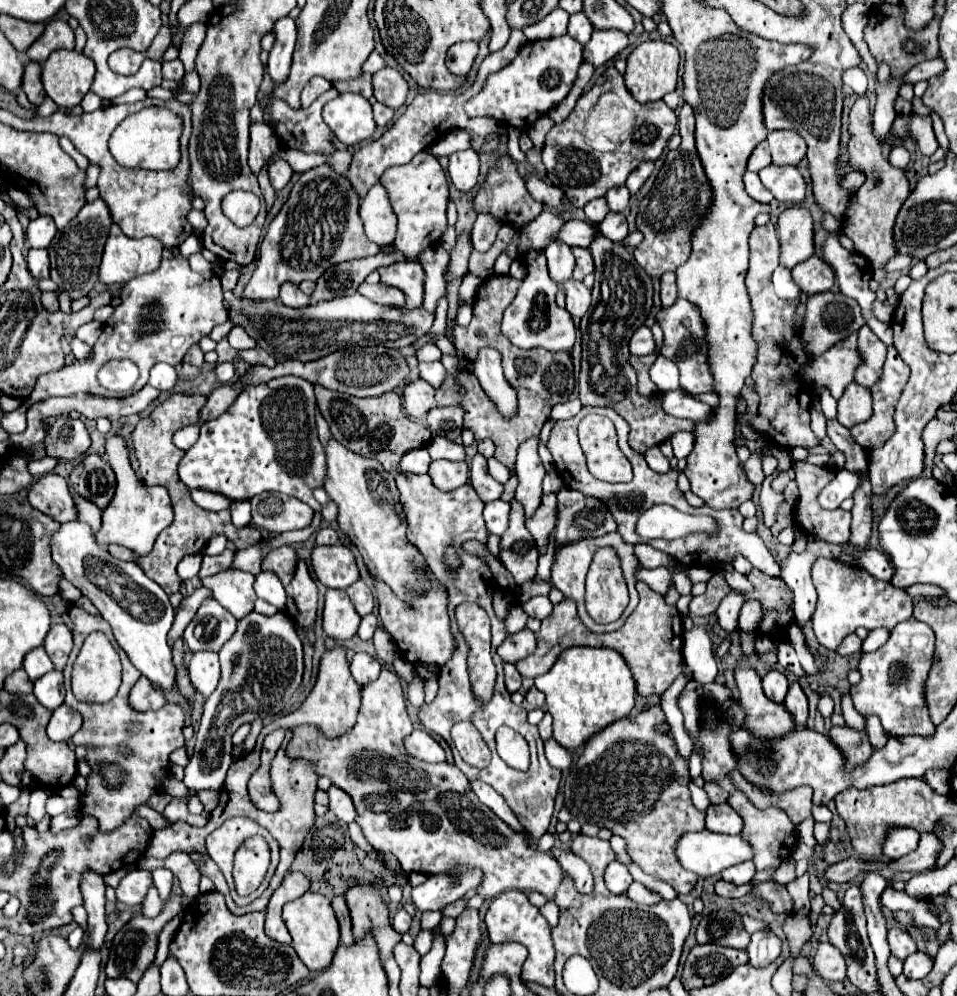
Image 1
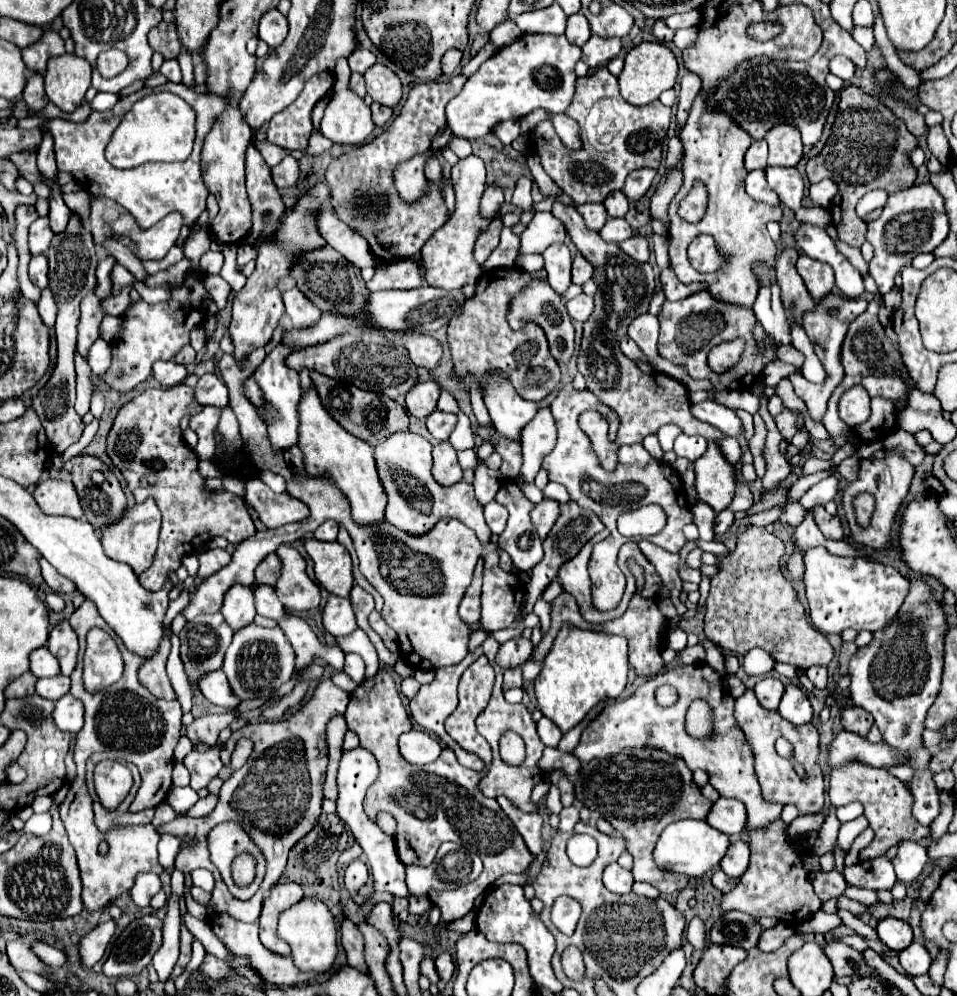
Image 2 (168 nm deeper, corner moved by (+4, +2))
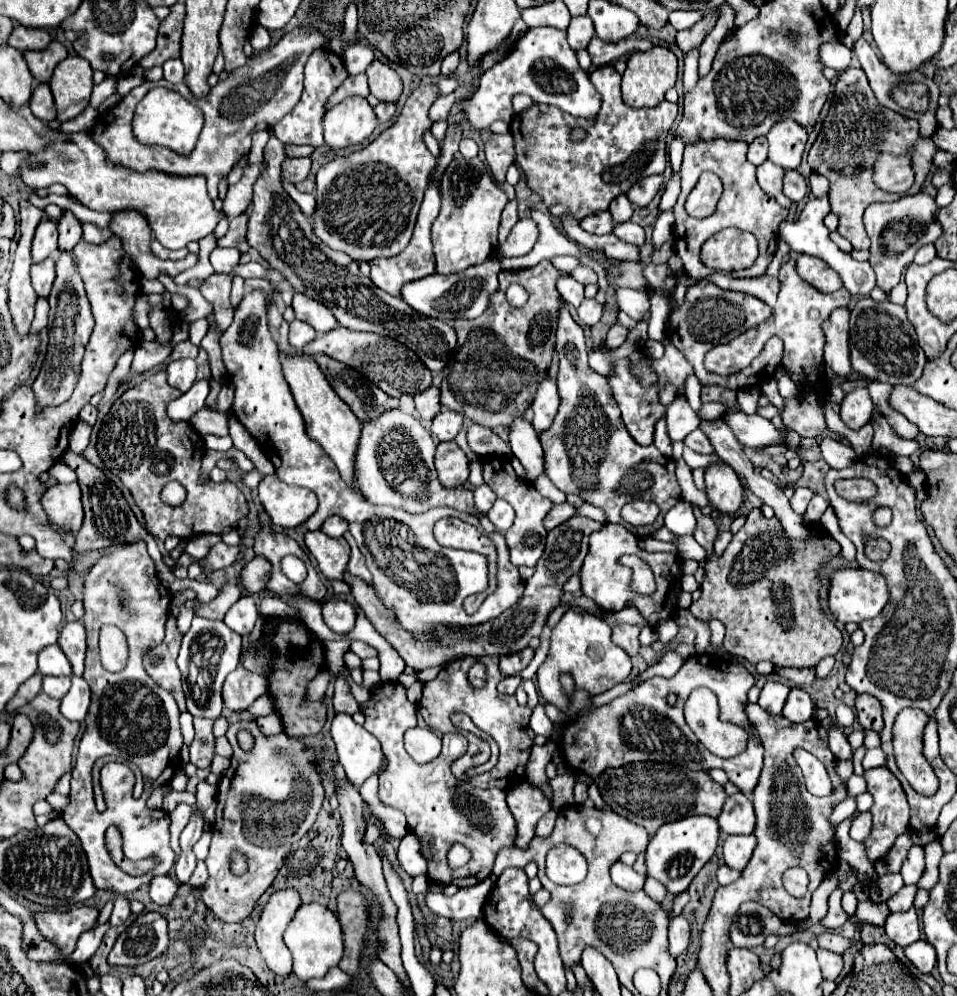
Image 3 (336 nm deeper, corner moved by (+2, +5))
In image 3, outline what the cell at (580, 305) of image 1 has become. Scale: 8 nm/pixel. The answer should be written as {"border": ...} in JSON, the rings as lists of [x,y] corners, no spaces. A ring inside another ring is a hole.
{"border":[[[585,299],[585,301],[581,303],[581,307],[577,307],[577,315],[579,315],[579,319],[581,319],[585,325],[593,327],[593,325],[597,325],[597,323],[601,321],[603,305],[599,305],[595,299]]]}

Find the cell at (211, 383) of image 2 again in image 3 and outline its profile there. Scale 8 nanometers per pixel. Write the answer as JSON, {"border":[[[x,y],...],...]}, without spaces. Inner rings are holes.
{"border":[[[201,379],[201,381],[195,381],[193,383],[193,387],[187,391],[187,393],[183,393],[179,399],[175,399],[175,401],[171,401],[169,403],[169,417],[173,419],[173,421],[189,421],[191,419],[191,415],[195,415],[203,405],[205,405],[205,399],[207,399],[207,395],[209,395],[209,391],[211,391],[211,383],[209,383],[209,379]]]}

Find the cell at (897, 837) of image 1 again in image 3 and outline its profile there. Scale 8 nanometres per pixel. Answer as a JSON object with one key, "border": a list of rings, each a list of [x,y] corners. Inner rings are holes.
{"border":[[[913,845],[903,861],[903,867],[901,867],[901,877],[905,881],[905,885],[915,885],[921,877],[925,869],[925,853],[923,853],[923,847],[917,847]]]}

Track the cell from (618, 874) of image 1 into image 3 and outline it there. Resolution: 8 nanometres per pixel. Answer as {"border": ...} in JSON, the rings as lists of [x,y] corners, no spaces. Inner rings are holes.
{"border":[[[621,861],[613,863],[613,867],[611,867],[611,879],[613,879],[613,883],[617,887],[623,887],[627,891],[639,891],[639,889],[643,889],[643,883],[645,883],[643,875],[635,873],[633,867],[623,865]]]}

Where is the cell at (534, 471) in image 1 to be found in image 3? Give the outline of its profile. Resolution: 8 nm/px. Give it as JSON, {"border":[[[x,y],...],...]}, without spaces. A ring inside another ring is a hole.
{"border":[[[545,377],[537,389],[537,395],[533,399],[533,427],[537,433],[547,431],[557,415],[559,407],[559,395],[557,395],[557,385],[549,377]]]}

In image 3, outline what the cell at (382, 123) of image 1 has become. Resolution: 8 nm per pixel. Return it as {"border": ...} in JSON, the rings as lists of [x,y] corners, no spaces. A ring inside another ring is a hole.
{"border":[[[379,103],[379,105],[375,107],[375,115],[377,115],[377,119],[379,119],[381,123],[391,121],[391,117],[395,115],[395,103]]]}

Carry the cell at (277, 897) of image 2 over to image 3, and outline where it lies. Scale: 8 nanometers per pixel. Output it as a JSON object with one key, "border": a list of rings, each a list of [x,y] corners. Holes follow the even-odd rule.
{"border":[[[281,889],[275,891],[257,923],[255,941],[261,951],[261,957],[277,975],[291,973],[291,951],[285,947],[283,931],[293,919],[295,911],[301,905],[301,897],[297,889]]]}

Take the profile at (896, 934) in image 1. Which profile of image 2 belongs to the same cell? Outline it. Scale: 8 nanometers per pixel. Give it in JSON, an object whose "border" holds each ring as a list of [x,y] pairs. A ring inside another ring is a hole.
{"border":[[[899,918],[881,920],[877,924],[877,934],[879,934],[879,940],[895,952],[901,952],[903,948],[907,948],[913,942],[911,926]]]}

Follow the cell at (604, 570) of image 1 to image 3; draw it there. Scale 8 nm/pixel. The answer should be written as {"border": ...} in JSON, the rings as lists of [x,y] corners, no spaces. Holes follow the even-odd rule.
{"border":[[[565,303],[561,305],[561,311],[559,311],[555,349],[557,349],[557,355],[561,359],[559,361],[559,375],[557,375],[561,405],[559,405],[559,413],[555,415],[551,429],[539,435],[539,441],[541,441],[543,451],[545,451],[545,473],[547,473],[547,477],[555,483],[557,489],[561,489],[565,493],[575,493],[583,501],[603,509],[607,523],[621,523],[623,525],[619,511],[631,499],[657,503],[661,507],[661,513],[651,527],[631,527],[631,525],[627,525],[627,529],[633,531],[633,535],[639,535],[639,537],[647,537],[647,535],[655,533],[657,529],[663,527],[665,513],[679,501],[679,495],[681,495],[681,487],[679,487],[677,477],[675,477],[675,461],[671,457],[661,455],[655,445],[641,447],[631,439],[631,435],[627,433],[627,429],[621,421],[621,413],[619,413],[619,407],[617,407],[617,403],[611,395],[607,379],[603,375],[591,371],[589,365],[587,365],[583,327],[573,321],[569,307]]]}

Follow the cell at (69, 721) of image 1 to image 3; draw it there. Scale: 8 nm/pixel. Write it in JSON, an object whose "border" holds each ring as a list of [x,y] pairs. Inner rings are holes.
{"border":[[[73,677],[73,685],[69,693],[61,699],[61,713],[69,721],[81,723],[89,709],[89,685],[83,677]]]}

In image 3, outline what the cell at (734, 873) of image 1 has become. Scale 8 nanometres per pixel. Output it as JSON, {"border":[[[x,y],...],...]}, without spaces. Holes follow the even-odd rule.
{"border":[[[727,835],[725,843],[723,843],[725,863],[731,869],[741,871],[749,863],[753,849],[755,849],[755,837],[753,835]]]}

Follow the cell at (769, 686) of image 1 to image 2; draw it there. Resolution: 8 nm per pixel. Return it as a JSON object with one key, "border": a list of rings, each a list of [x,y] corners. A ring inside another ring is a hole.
{"border":[[[773,676],[763,678],[763,680],[757,682],[757,686],[753,688],[759,704],[761,704],[763,708],[767,708],[767,710],[777,710],[779,702],[781,702],[781,696],[783,696],[783,690],[785,690],[783,682],[777,680],[777,678],[773,678]]]}

